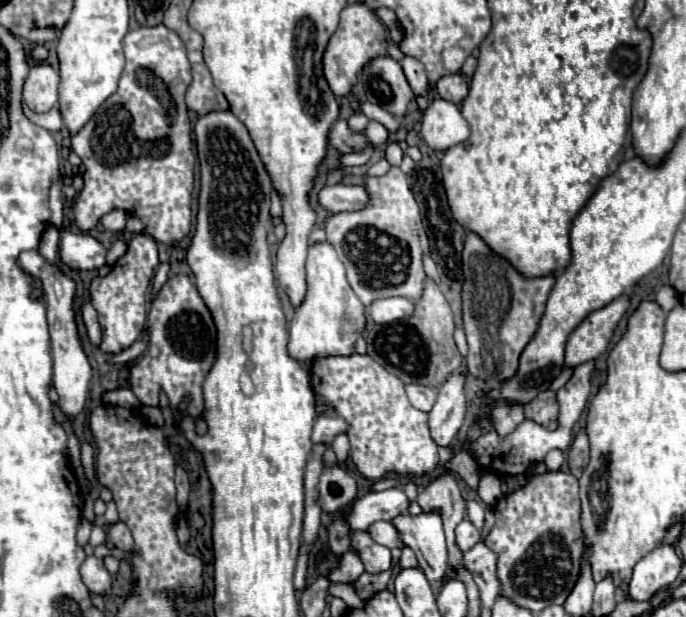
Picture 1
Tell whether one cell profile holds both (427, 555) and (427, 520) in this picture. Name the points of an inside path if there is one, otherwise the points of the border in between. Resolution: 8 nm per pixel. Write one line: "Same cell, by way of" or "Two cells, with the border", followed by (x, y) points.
Same cell, by way of (419, 538)

